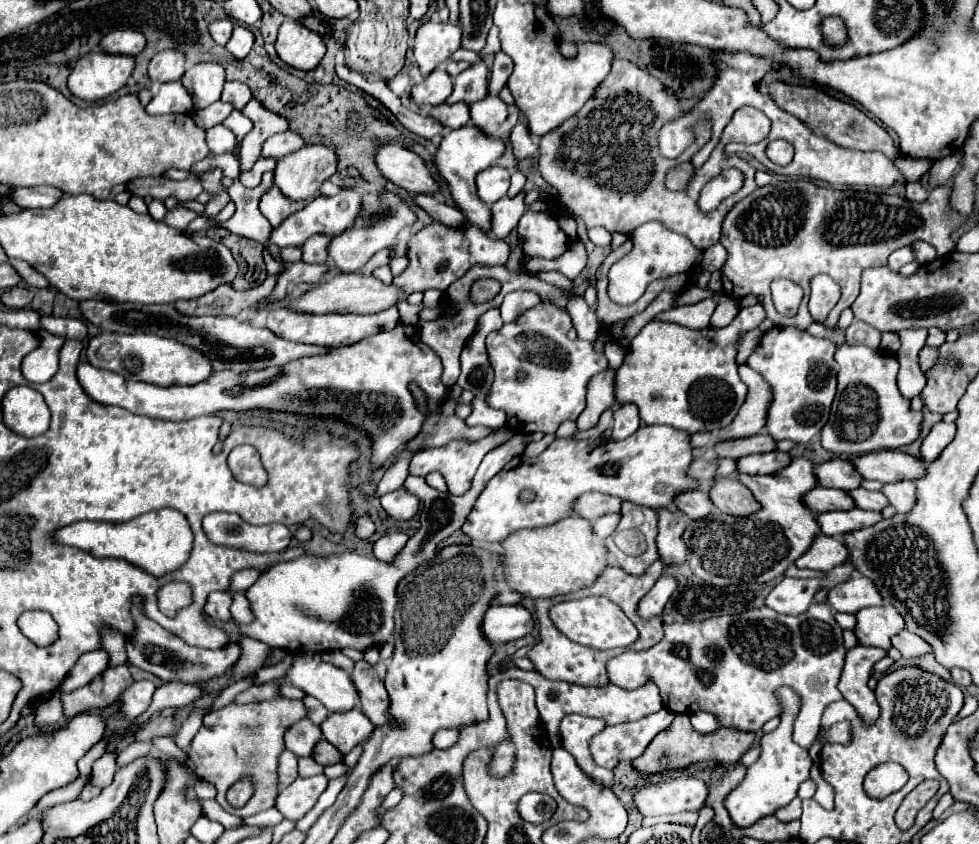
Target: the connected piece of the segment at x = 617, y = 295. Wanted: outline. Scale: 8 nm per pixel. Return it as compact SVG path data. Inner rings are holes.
M649 221L633 231L633 248L629 255L619 259L609 269L609 297L619 305L635 303L647 289L651 281L673 277L679 273L687 273L691 267L701 263L701 251L693 247L693 243L679 233L669 231L665 225L657 221Z

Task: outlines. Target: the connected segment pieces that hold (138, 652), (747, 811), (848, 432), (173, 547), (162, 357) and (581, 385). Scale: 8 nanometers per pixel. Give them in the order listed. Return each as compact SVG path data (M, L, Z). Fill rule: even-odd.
M133 607L133 617L137 623L135 635L133 639L127 639L127 663L135 665L143 671L149 671L153 675L157 675L163 681L183 681L183 683L207 683L215 677L221 677L227 673L227 669L239 659L239 645L237 643L229 643L221 649L201 649L201 647L189 647L183 639L179 639L177 635L173 635L171 631L163 629L161 625L157 625L155 621L147 619L141 613L141 607Z
M781 689L779 697L783 699L783 715L781 715L781 725L773 731L763 735L761 739L761 757L747 769L745 779L723 799L725 809L729 811L733 823L737 827L749 827L761 817L773 815L779 807L785 807L791 803L791 799L797 797L799 785L809 779L809 769L811 769L811 757L803 747L797 747L791 739L791 729L793 729L793 719L799 709L799 697L791 689Z
M839 345L835 351L839 363L837 395L829 413L829 421L821 429L823 449L837 455L865 455L881 449L899 449L917 441L921 433L921 411L911 411L909 399L897 389L899 363L895 355L865 345Z
M157 509L145 515L139 515L127 523L97 523L97 521L77 521L73 525L67 525L63 529L59 529L55 533L57 543L63 545L73 545L79 547L95 557L117 557L117 559L125 559L129 563L135 563L137 567L145 569L147 573L159 577L165 575L165 571L173 571L177 567L181 567L189 558L193 547L193 531L189 527L189 521L185 519L185 515L181 515L179 511L173 509Z
M109 331L99 333L89 339L87 361L99 369L115 371L125 379L145 381L161 387L195 385L205 381L213 373L213 369L209 367L209 359L205 359L201 351L157 335L133 335L133 333L125 335L125 333L109 333Z
M541 301L537 307L531 307L529 311L523 311L513 323L505 323L501 331L493 331L487 335L487 353L489 361L495 373L495 379L491 383L487 403L493 409L503 409L507 413L507 427L517 433L555 433L557 427L565 419L577 419L585 409L585 393L589 379L603 371L607 367L607 359L603 353L597 353L593 349L591 341L571 341L567 337L567 331L571 329L571 317L567 311L561 311L561 307L553 307L553 303ZM519 373L525 373L525 377L519 379Z

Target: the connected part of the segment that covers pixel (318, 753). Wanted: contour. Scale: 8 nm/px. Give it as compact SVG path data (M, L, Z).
M319 741L317 743L317 747L315 747L315 751L313 751L313 759L317 761L317 763L321 763L321 765L335 765L335 763L339 763L341 759L343 759L343 755L331 745L331 743L327 743L327 741Z

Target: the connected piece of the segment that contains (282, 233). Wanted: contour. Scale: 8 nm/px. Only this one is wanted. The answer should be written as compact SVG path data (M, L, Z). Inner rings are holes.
M344 188L340 193L331 197L318 196L305 209L293 213L277 229L273 229L271 241L275 245L279 245L279 247L287 247L287 245L303 245L305 239L311 237L311 235L315 235L315 233L327 233L327 235L335 237L335 235L339 235L343 229L347 229L355 221L360 207L361 195L352 189Z

